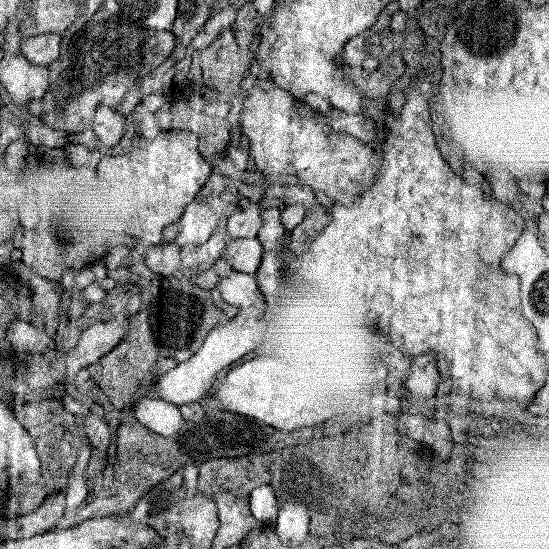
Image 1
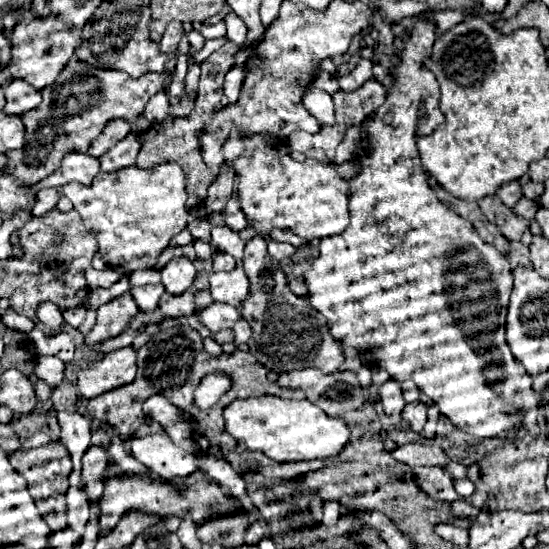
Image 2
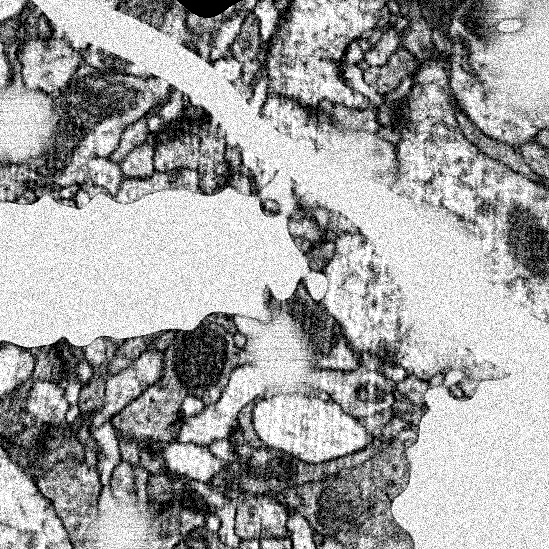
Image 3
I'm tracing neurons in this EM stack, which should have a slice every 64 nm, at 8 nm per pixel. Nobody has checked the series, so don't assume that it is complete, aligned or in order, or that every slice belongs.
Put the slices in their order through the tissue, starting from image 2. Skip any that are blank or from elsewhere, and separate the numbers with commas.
2, 3, 1

